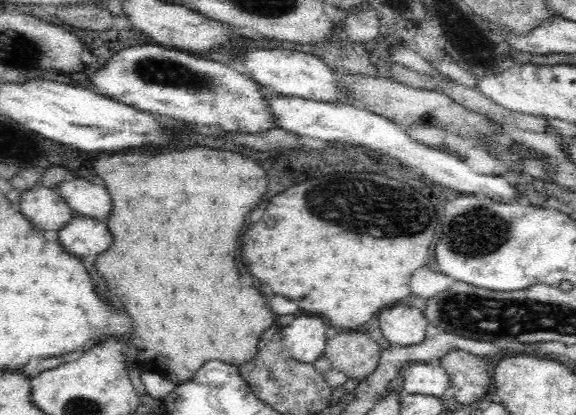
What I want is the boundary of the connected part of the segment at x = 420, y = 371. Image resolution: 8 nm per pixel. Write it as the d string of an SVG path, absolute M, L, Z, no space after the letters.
M413 361L402 369L401 375L403 391L400 397L419 394L441 399L450 386L447 371L439 363Z

